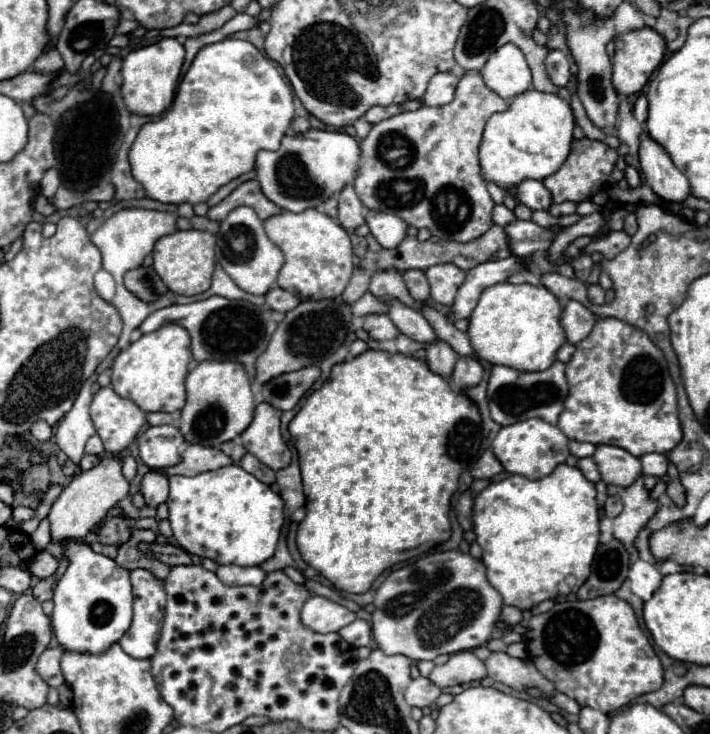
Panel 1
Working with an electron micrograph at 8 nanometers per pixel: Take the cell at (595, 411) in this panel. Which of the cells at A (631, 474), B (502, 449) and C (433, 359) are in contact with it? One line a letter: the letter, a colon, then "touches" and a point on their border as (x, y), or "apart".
A: touches (620, 447)
B: touches (563, 432)
C: apart

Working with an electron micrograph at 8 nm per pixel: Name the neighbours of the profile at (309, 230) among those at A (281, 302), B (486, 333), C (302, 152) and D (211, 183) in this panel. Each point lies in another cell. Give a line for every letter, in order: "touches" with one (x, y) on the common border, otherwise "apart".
A: touches (289, 291)
B: apart
C: touches (301, 211)
D: apart

